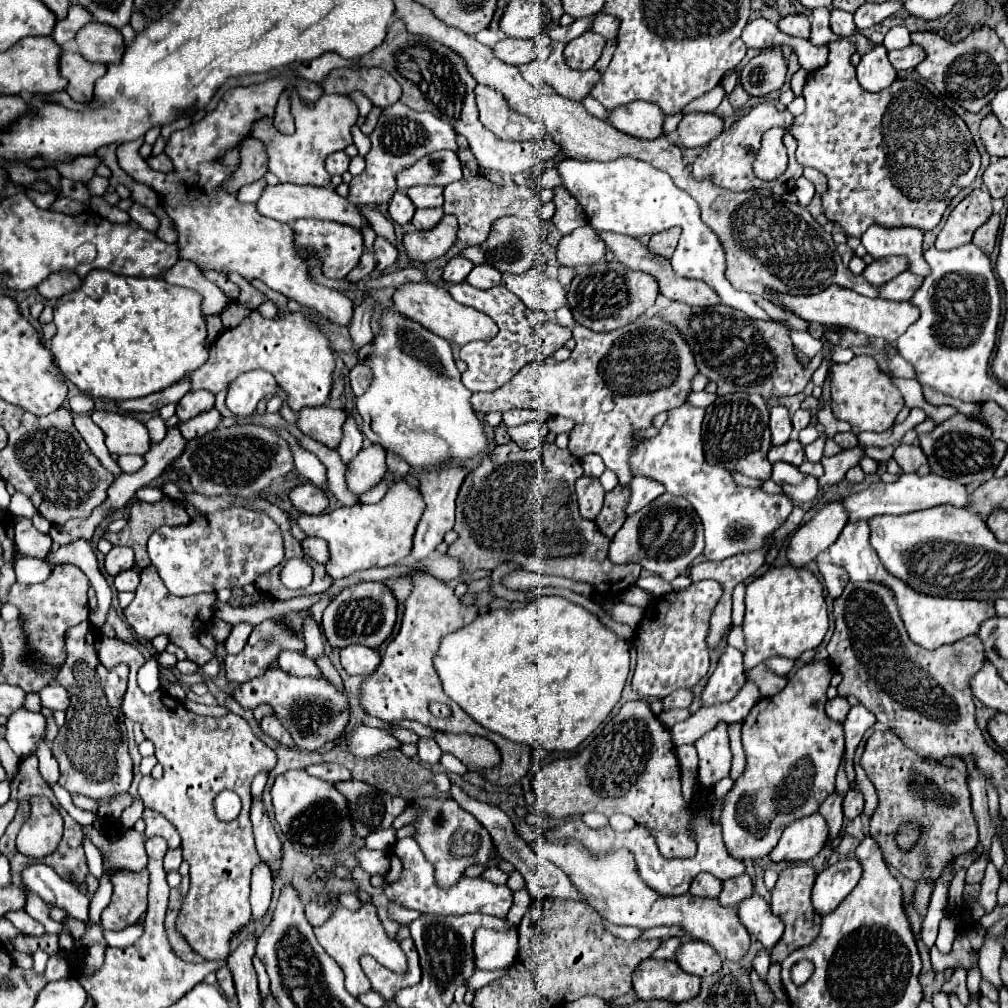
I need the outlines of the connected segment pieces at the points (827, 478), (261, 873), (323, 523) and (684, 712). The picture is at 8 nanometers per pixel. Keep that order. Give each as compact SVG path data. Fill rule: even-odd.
M858 445L858 447L852 447L852 449L844 449L832 457L822 457L820 463L824 465L824 475L820 477L820 487L824 487L826 483L836 483L836 481L842 481L846 471L854 465L860 463L860 459L864 457L864 449Z
M260 863L252 871L250 903L252 903L252 917L254 919L264 917L264 913L270 907L270 897L272 897L272 873L270 873L268 865Z
M402 481L392 485L384 499L376 505L356 503L352 507L341 506L324 515L300 515L298 525L306 535L320 537L328 543L330 561L326 571L338 581L356 571L400 563L412 549L412 537L422 513L422 495Z
M670 709L670 711L662 711L660 715L658 715L658 719L670 729L674 723L678 723L678 721L682 721L684 717L688 717L690 715L690 711L688 709Z

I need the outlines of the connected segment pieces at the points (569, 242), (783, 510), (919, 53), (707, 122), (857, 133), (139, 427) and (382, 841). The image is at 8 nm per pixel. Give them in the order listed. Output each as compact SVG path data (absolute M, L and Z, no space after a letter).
M584 225L572 231L570 235L564 235L556 247L558 261L564 267L592 265L600 261L604 253L606 253L606 245L590 225Z
M684 403L668 411L668 421L656 437L650 437L638 445L632 453L632 473L646 475L660 481L670 495L680 495L690 501L704 525L704 555L710 561L722 561L742 551L762 549L770 535L788 519L792 511L792 499L784 493L768 495L762 489L736 485L730 473L722 467L710 465L702 451L702 427L704 409Z
M910 45L910 47L900 49L900 51L888 51L888 59L896 71L914 69L924 57L926 57L926 53L918 45Z
M692 113L682 117L678 125L678 143L694 149L708 145L720 133L722 133L722 117L714 113Z
M838 39L828 47L830 57L826 67L808 75L804 87L806 111L798 115L790 127L798 141L796 161L802 167L818 169L828 179L828 191L822 195L822 213L832 223L840 223L852 237L862 237L872 225L886 229L934 229L948 203L976 179L980 169L980 153L966 123L912 79L898 79L880 93L864 91L856 79L856 69L850 65L854 45L848 39Z
M94 411L92 421L106 435L106 447L110 453L146 453L150 447L146 427L132 417Z
M394 827L376 831L376 833L366 837L366 847L368 849L388 849L388 847L392 847L392 843L396 843L396 835L394 833L396 833Z

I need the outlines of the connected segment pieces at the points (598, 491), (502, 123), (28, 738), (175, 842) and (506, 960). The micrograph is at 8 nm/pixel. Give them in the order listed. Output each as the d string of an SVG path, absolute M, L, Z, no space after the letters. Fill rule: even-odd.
M582 475L576 481L576 495L580 503L580 515L584 519L596 519L596 515L602 509L604 501L604 489L596 477L586 477Z
M476 85L474 93L480 121L496 137L504 141L530 141L534 137L534 123L514 113L500 93L480 85Z
M18 709L6 723L6 741L16 757L32 755L38 743L46 739L46 717L42 713L32 713L28 709Z
M146 809L142 819L146 821L146 831L144 835L162 835L166 841L168 841L168 847L170 849L176 849L180 847L180 835L178 831L174 829L174 825L160 813L152 811L152 809Z
M478 929L474 935L474 963L476 969L492 971L498 967L510 967L520 951L520 939L516 929L492 931ZM496 941L504 941L504 947Z

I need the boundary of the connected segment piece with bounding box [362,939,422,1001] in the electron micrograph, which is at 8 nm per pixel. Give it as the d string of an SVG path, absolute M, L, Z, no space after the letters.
M404 939L404 941L400 941L400 947L402 947L402 951L406 953L406 959L408 959L408 969L404 973L388 971L374 957L364 957L362 959L362 969L364 969L366 977L372 983L372 989L382 993L386 997L386 1001L390 1001L396 991L420 983L420 977L422 977L414 941L412 939Z

